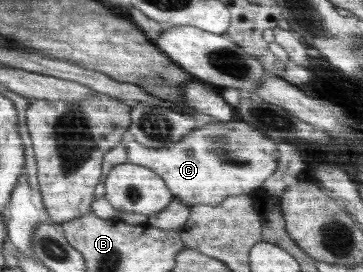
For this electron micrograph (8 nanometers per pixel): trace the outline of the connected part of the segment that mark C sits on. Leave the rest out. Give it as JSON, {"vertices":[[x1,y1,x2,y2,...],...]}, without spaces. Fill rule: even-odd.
{"vertices":[[241,120,220,124,212,121,186,134,169,148,149,148,127,142,127,161,156,172,177,199,188,207,216,205,231,195,249,194,260,188,278,168,280,150,271,137]]}

